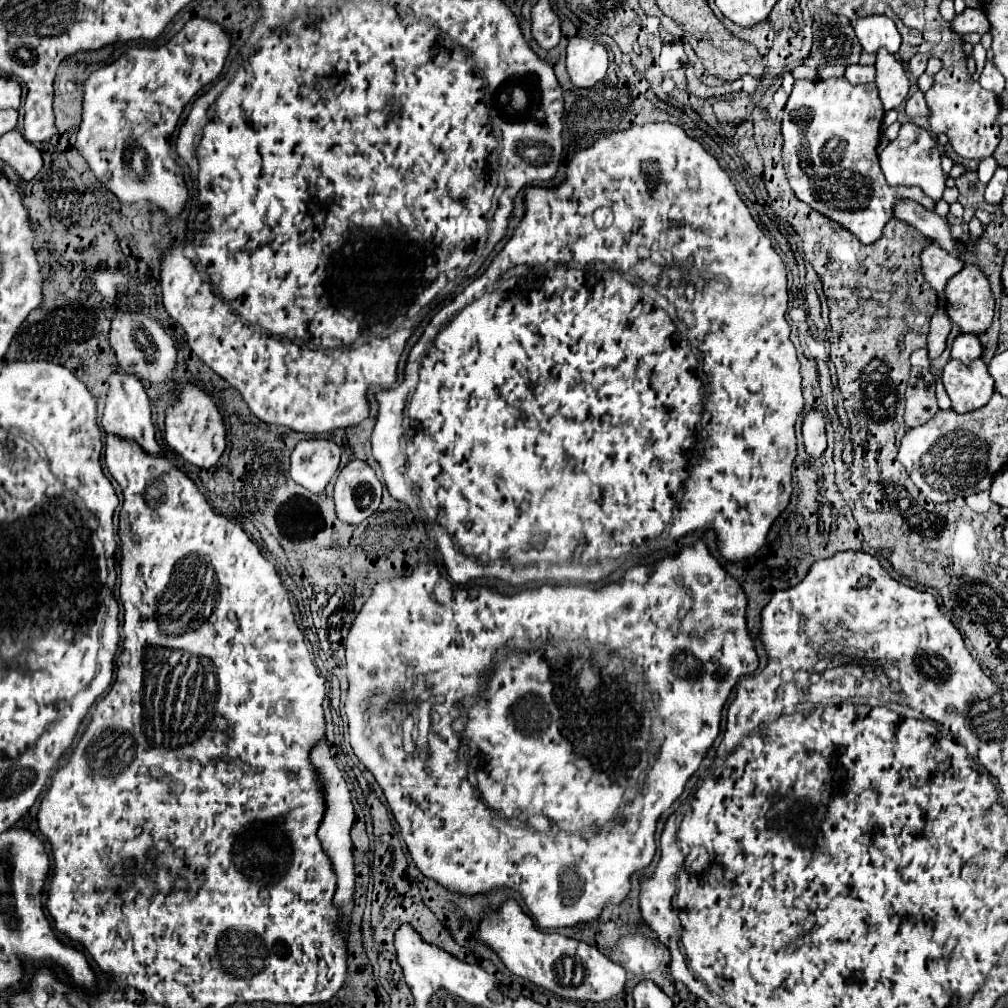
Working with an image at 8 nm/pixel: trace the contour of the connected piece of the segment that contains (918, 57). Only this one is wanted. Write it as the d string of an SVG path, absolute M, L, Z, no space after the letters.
M916 53L916 55L910 59L910 63L908 63L910 73L912 73L914 77L920 77L920 75L924 73L924 69L926 69L926 61L928 61L928 55Z

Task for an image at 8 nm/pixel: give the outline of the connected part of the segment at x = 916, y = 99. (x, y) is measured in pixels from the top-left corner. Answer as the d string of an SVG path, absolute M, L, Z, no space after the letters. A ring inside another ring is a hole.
M916 91L908 103L906 103L906 115L910 119L914 117L928 117L928 107L926 107L926 101L924 101L924 93L922 91Z

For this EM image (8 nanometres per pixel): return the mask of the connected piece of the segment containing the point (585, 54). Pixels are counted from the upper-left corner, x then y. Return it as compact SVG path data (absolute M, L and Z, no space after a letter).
M576 35L568 43L566 65L576 87L594 87L606 75L608 51L604 45Z

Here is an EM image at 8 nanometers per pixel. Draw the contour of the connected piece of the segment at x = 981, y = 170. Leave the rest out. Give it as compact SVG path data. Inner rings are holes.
M994 157L982 159L977 170L978 180L980 183L984 183L984 185L986 185L986 183L992 179L992 175L994 175L996 167L998 167L998 163L996 163L996 159L994 159Z

